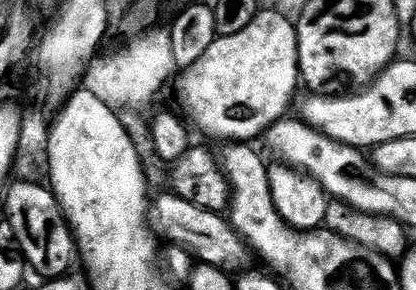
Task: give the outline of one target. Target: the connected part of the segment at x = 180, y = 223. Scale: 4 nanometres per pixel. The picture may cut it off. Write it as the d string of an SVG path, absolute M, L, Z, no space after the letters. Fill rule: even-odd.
M163 191L159 198L152 200L149 205L149 225L156 238L163 237L172 246L186 249L196 262L205 265L216 265L221 270L242 270L247 261L248 246L242 237L235 232L226 216L210 213L175 193Z

